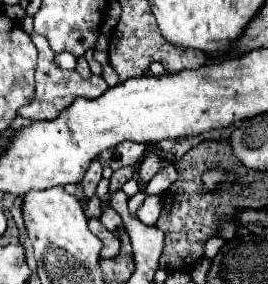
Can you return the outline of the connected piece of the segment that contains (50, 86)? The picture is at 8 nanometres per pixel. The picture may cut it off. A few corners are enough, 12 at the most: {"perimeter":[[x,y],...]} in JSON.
{"perimeter":[[40,34],[34,100],[18,110],[32,120],[54,120],[76,98],[98,98],[100,76],[62,70]]}

